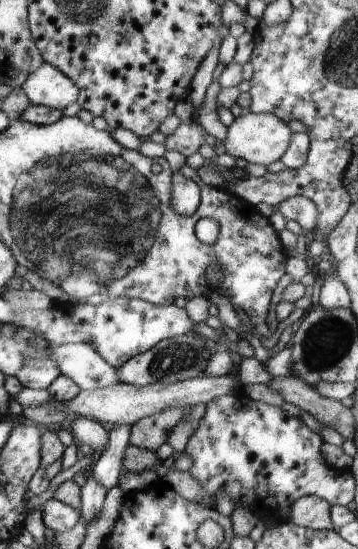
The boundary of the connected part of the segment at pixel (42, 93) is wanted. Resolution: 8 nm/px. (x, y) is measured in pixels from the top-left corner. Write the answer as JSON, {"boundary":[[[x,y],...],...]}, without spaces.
{"boundary":[[[43,63],[30,73],[20,88],[31,104],[63,111],[78,100],[80,89],[58,67]]]}

